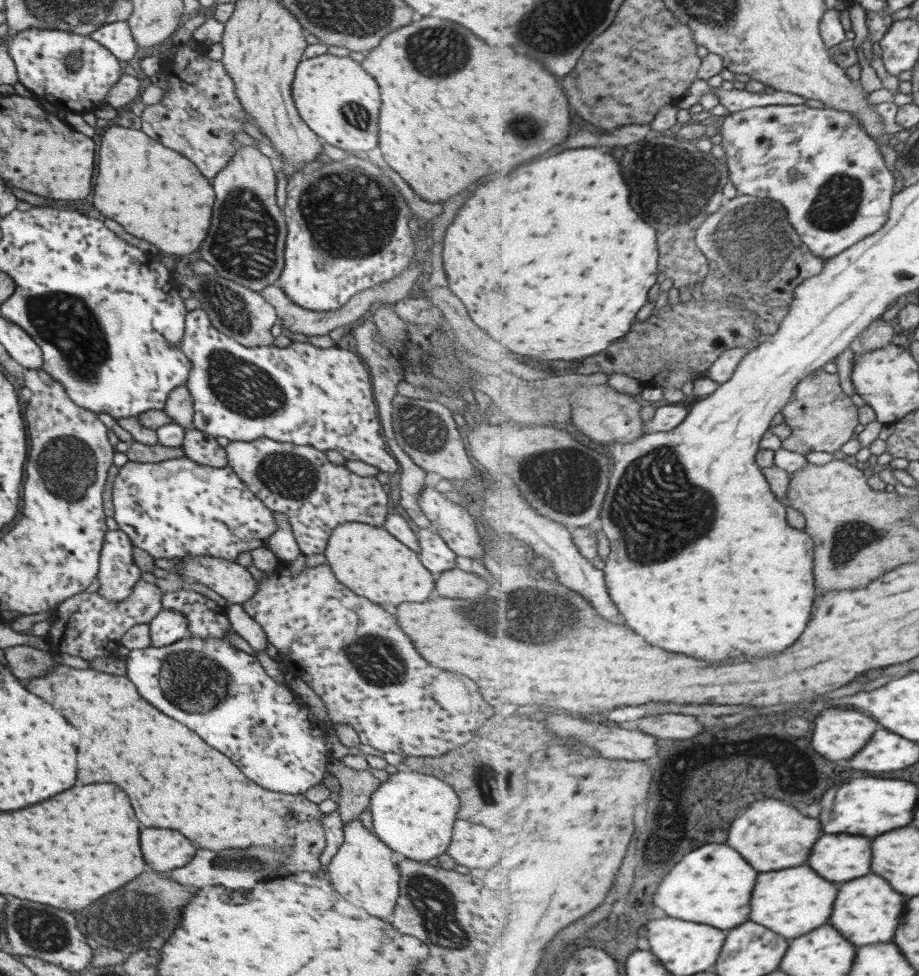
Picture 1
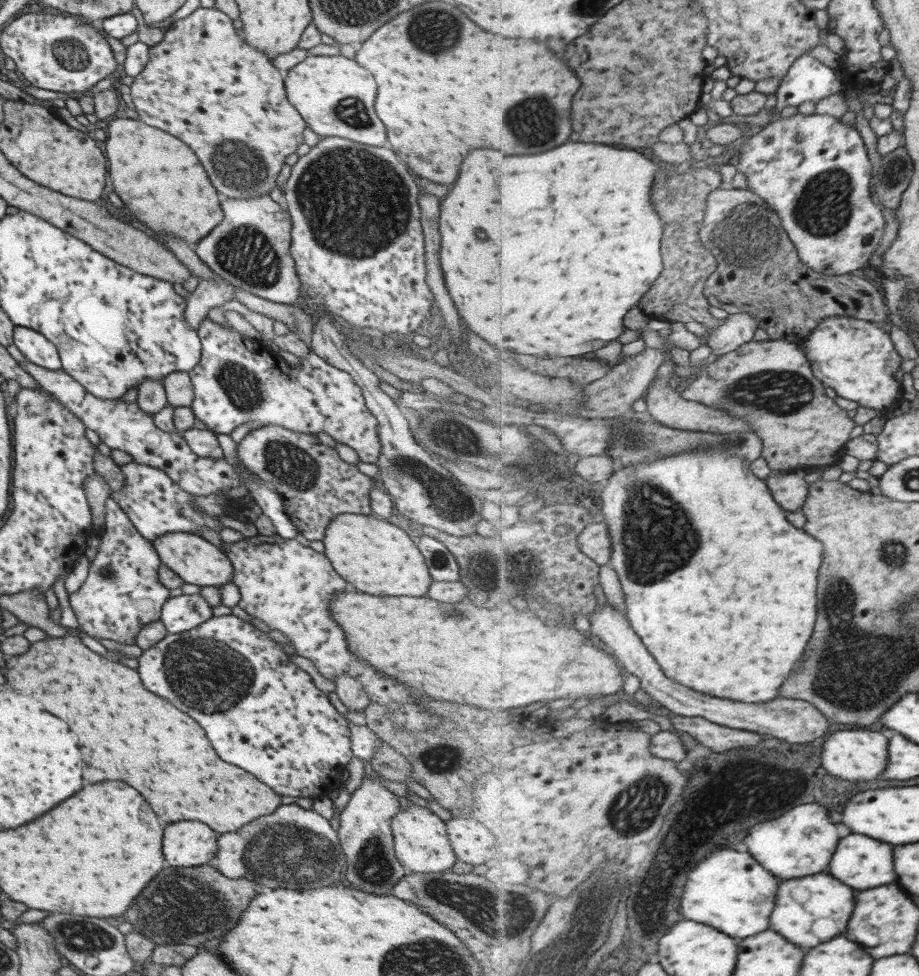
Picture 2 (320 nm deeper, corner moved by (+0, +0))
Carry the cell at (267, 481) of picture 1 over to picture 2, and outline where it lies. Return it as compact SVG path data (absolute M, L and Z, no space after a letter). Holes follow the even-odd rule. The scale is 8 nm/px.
M277 425L259 426L258 429L251 429L236 444L236 452L241 464L265 483L275 486L273 491L280 496L289 521L307 541L322 541L329 522L338 515L371 514L368 492L373 479L359 472L355 465L341 460L334 448L319 443L314 434L296 433Z

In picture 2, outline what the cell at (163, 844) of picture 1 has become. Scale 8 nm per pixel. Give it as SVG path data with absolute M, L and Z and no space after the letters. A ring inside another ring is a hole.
M173 822L163 830L161 852L171 866L210 864L217 849L217 834L201 822Z

